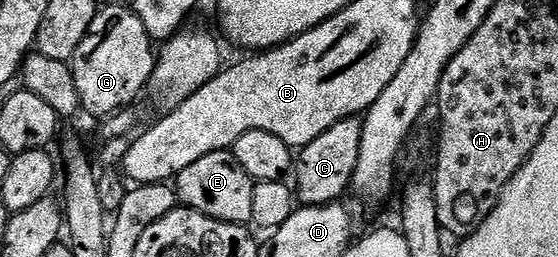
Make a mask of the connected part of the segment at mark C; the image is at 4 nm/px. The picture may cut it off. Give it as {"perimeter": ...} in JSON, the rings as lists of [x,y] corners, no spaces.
{"perimeter":[[[359,117],[341,119],[341,123],[333,123],[325,135],[317,135],[313,143],[298,150],[293,165],[293,188],[303,205],[334,205],[343,192],[351,189],[351,180],[357,171],[357,155],[361,155],[362,130]]]}

